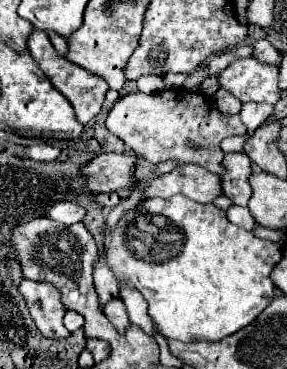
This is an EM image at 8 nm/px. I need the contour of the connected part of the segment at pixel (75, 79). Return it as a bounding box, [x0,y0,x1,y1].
[28,31,108,125]

